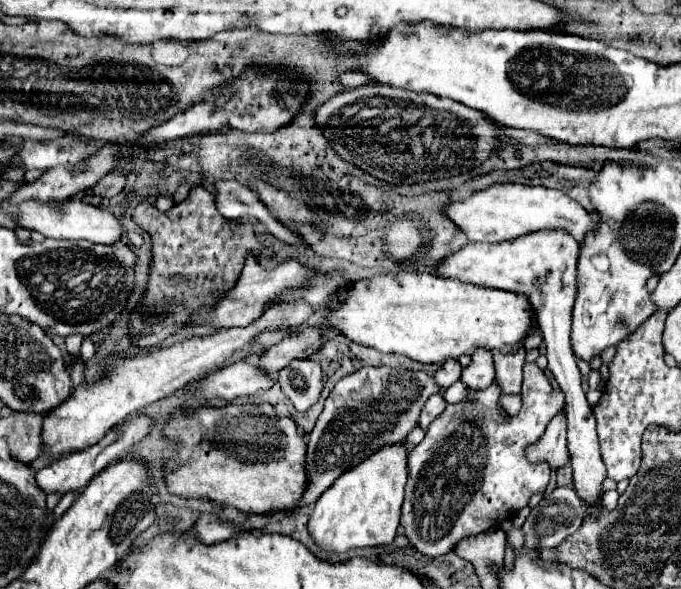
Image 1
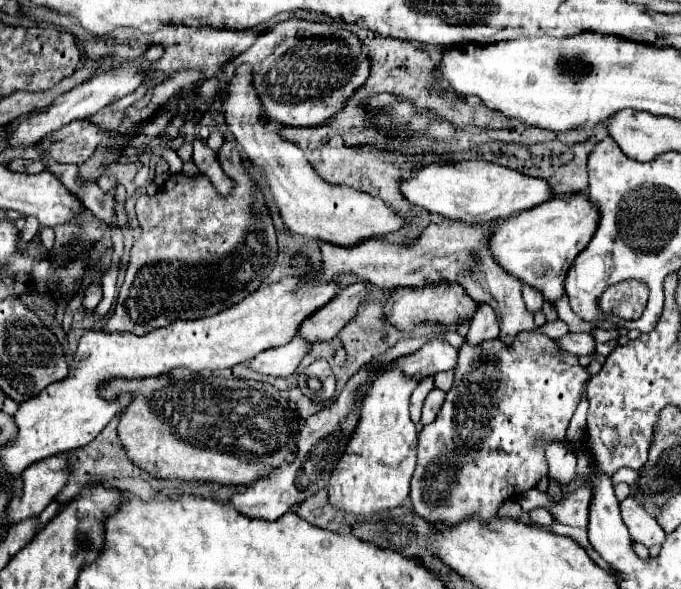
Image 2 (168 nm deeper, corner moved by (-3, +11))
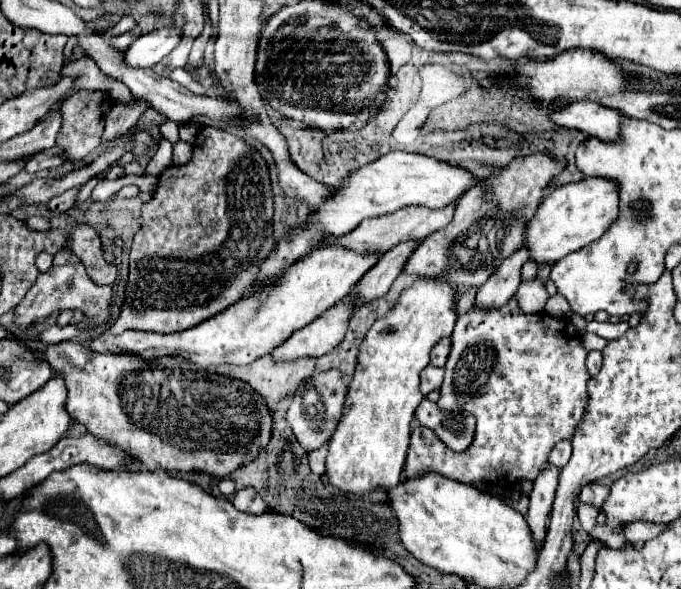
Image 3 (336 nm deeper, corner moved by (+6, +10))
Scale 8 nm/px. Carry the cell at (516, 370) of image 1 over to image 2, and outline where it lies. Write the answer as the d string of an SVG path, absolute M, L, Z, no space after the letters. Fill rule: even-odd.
M436 220L426 226L422 236L414 246L396 246L386 244L382 240L366 240L356 244L356 248L336 248L334 244L319 242L322 264L312 266L310 258L304 254L296 254L290 260L292 274L302 280L302 284L326 284L330 282L330 274L356 274L362 282L376 284L384 290L396 288L416 288L434 282L460 282L468 288L470 296L478 302L494 304L494 310L500 318L500 340L510 346L518 332L534 330L534 318L528 314L522 300L522 284L520 280L508 276L490 256L486 248L486 238L490 236L492 224L464 224L458 220ZM340 258L356 258L348 262L348 272L342 272Z

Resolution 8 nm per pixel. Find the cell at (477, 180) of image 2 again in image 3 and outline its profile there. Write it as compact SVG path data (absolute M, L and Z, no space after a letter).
M389 151L373 163L353 169L349 177L343 181L343 185L333 189L331 197L323 201L323 205L319 205L319 209L315 209L307 217L305 225L299 231L289 231L281 237L279 245L267 255L267 261L263 261L263 265L259 267L259 273L255 275L249 293L255 291L253 287L265 289L269 285L275 285L275 281L281 281L283 273L293 265L293 261L307 257L307 253L327 243L327 237L341 237L351 233L351 229L355 229L367 217L379 217L407 205L425 205L429 209L441 209L457 201L467 189L475 187L477 183L479 181L461 167L441 163L425 155Z

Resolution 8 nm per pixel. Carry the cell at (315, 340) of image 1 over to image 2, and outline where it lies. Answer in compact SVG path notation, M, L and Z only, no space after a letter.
M362 282L346 286L334 300L330 300L312 320L304 320L304 328L300 328L298 336L304 340L316 342L330 342L344 324L348 324L358 310L358 304L366 298L366 290Z

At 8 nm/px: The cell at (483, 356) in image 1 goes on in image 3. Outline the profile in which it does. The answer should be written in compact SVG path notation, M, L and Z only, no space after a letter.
M521 247L515 253L511 253L511 257L503 261L499 269L495 269L495 273L485 281L485 285L481 285L475 305L501 307L503 303L507 303L507 299L515 295L521 283L521 267L525 263L527 263L527 249Z

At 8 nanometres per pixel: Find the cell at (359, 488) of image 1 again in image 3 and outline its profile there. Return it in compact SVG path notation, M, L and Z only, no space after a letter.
M441 277L417 279L411 287L403 289L397 303L383 317L379 317L373 323L373 327L367 331L359 347L353 381L349 385L349 395L347 395L349 409L341 417L341 423L329 441L327 479L333 487L345 493L367 495L375 487L389 489L401 481L401 469L405 463L409 435L411 435L411 419L417 405L425 399L419 389L421 383L419 375L429 365L429 353L433 345L441 337L449 337L453 333L457 321L455 293L457 289L451 287L447 281L441 281Z

